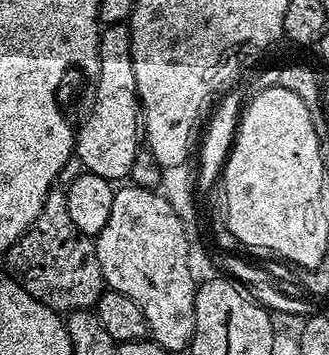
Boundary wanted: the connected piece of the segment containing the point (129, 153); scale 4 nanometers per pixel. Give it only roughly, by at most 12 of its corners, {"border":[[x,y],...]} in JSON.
{"border":[[128,23],[101,30],[101,72],[75,132],[80,167],[121,182],[143,124]]}

